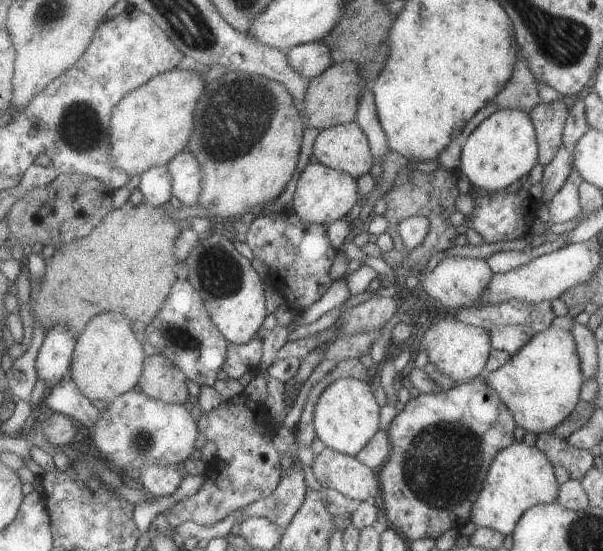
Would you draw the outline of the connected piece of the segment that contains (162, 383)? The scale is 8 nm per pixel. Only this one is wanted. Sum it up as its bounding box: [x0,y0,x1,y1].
[140,353,194,404]

